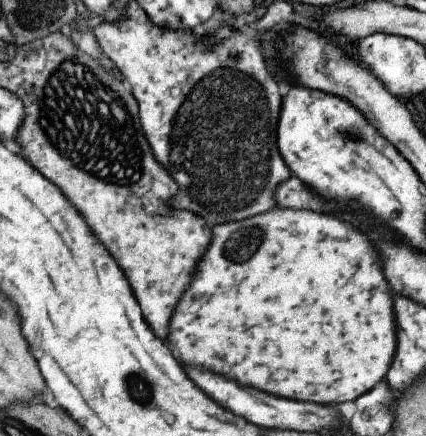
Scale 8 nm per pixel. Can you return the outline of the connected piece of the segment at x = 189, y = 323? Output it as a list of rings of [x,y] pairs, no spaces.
[[[272,209],[268,213],[261,213],[244,221],[216,224],[211,230],[210,243],[199,259],[188,287],[180,296],[180,301],[177,301],[174,315],[170,319],[170,327],[168,327],[170,349],[174,351],[174,345],[176,345],[180,361],[184,365],[212,371],[212,373],[216,371],[218,375],[224,375],[226,379],[236,381],[238,385],[254,387],[258,391],[266,391],[276,397],[296,399],[296,401],[314,401],[320,405],[354,401],[356,397],[360,397],[362,393],[372,389],[380,379],[386,377],[390,361],[396,351],[396,323],[392,317],[392,297],[390,297],[388,281],[380,269],[376,249],[372,247],[372,243],[368,241],[364,233],[360,233],[350,223],[344,223],[338,217],[332,217],[326,213],[312,213],[312,211],[292,211],[292,209]]]

